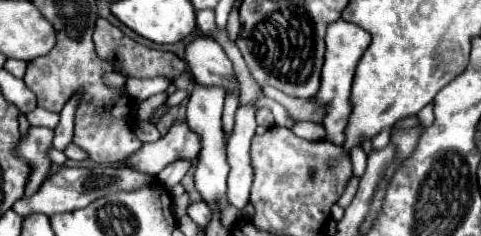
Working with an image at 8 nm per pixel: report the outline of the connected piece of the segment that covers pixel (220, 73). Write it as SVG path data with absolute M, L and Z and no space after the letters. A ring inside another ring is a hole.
M197 33L195 39L185 47L185 59L189 69L193 71L195 81L205 85L221 85L225 89L237 89L235 71L221 45L213 39Z

